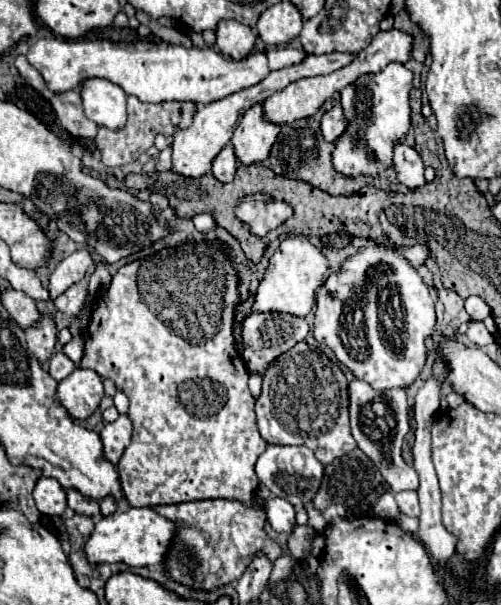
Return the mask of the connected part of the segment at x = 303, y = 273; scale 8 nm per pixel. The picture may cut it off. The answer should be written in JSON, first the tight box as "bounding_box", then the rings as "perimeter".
{"bounding_box":[252,237,328,317],"perimeter":[[[296,237],[284,239],[280,247],[274,251],[274,255],[270,257],[266,271],[258,281],[252,309],[260,313],[278,311],[278,313],[290,313],[298,317],[308,315],[314,305],[314,291],[324,285],[326,267],[328,267],[328,259],[310,241],[296,239]]]}

